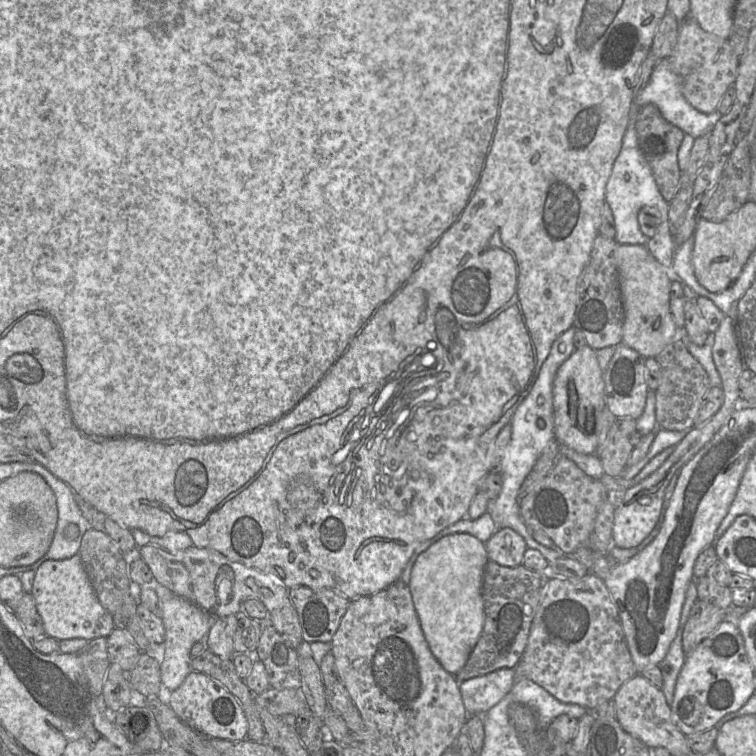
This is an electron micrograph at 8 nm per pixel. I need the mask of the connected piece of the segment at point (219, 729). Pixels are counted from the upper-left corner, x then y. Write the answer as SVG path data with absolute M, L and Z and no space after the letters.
M189 672L184 682L167 696L167 703L183 723L204 736L231 741L247 736L247 719L237 698L222 683L203 673Z

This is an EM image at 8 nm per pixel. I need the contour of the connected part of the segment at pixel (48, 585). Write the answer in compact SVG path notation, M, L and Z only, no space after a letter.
M79 555L64 560L46 560L35 571L33 596L42 618L45 636L57 641L107 638L115 629L112 615L101 605Z

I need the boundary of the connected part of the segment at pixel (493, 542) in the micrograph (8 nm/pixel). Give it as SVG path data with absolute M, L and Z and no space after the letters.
M511 528L497 529L485 548L489 560L507 567L521 565L528 549L523 537Z

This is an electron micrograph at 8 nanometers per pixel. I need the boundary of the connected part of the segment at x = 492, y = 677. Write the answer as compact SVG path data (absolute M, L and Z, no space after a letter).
M502 668L461 682L459 690L468 715L484 715L512 689L515 681L516 670Z

